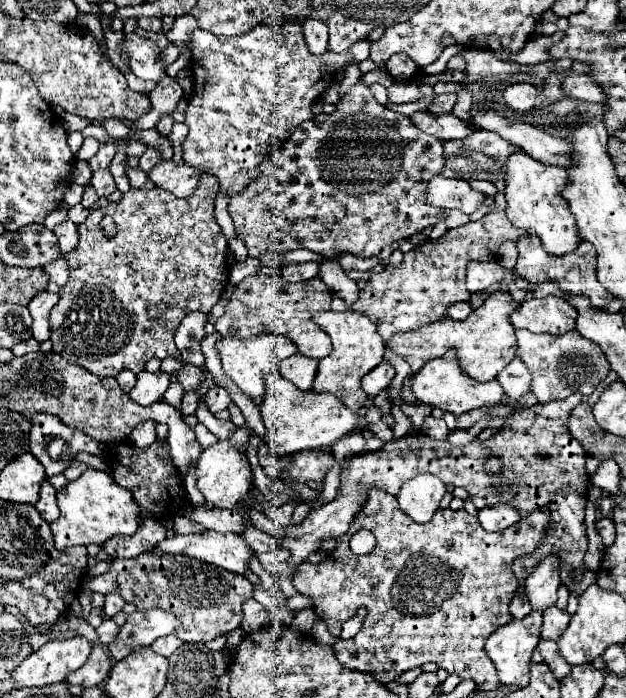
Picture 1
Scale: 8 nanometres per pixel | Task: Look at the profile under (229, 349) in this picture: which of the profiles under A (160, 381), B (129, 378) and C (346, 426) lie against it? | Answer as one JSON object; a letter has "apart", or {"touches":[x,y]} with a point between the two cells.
{"A":"apart","B":"apart","C":{"touches":[265,381]}}

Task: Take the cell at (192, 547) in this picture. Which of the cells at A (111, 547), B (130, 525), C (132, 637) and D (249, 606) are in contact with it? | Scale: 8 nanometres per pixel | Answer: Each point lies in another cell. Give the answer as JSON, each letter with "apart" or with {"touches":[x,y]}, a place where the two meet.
{"A":{"touches":[158,544]},"B":"apart","C":"apart","D":"apart"}

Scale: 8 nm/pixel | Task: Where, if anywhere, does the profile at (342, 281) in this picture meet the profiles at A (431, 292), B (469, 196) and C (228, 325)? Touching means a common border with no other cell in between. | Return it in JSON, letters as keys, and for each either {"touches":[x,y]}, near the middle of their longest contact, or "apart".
{"A":{"touches":[355,299]},"B":"apart","C":{"touches":[326,285]}}

